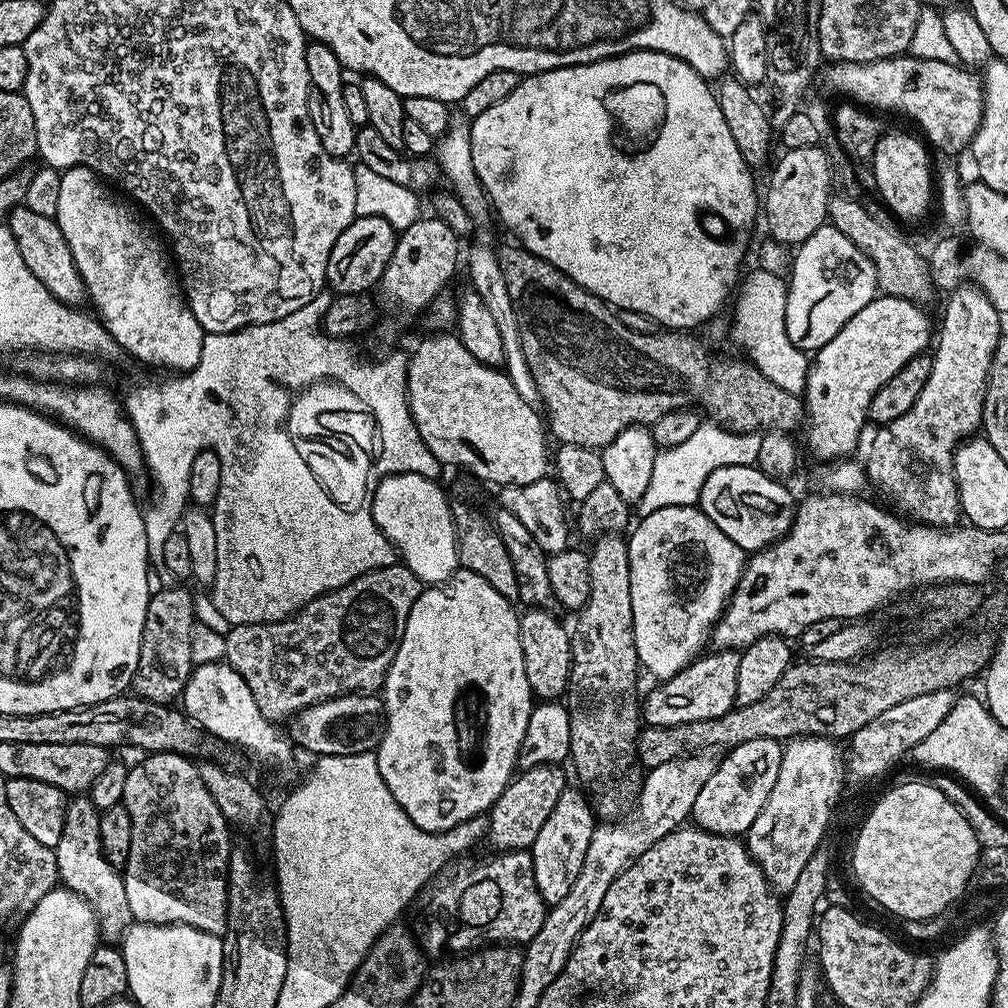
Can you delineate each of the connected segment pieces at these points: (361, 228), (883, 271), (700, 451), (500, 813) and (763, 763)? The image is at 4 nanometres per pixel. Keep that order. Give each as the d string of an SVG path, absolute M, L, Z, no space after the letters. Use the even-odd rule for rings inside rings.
M357 216L338 234L338 242L330 250L324 275L327 287L336 296L358 296L372 290L368 288L375 289L390 258L394 258L397 235L397 225L387 216Z
M834 196L828 204L828 220L831 227L836 228L842 234L854 242L863 253L870 258L875 266L875 276L877 289L886 296L898 297L903 300L915 300L925 302L934 295L934 287L928 277L928 261L900 234L880 222L870 211L866 210L861 201L850 198L840 198Z
M715 422L701 423L700 428L695 430L686 442L673 448L657 451L654 474L650 474L650 486L646 490L646 494L642 494L642 498L638 501L639 515L641 517L649 516L654 514L654 510L662 510L670 506L686 508L695 505L700 499L700 491L706 478L710 478L710 474L714 474L714 470L718 470L722 466L755 465L758 458L759 442L760 436L754 432L731 432L729 428Z
M539 764L523 769L509 782L506 790L502 790L498 802L494 802L494 806L487 813L486 840L496 850L528 850L537 843L546 818L550 818L550 810L554 810L554 805L562 796L562 790L569 787L570 780L564 777L562 769L560 764Z
M754 738L750 742L742 742L727 755L699 791L691 819L708 832L739 837L747 833L754 818L758 818L762 806L766 806L766 798L770 798L770 790L774 790L774 782L778 782L782 744L770 738Z

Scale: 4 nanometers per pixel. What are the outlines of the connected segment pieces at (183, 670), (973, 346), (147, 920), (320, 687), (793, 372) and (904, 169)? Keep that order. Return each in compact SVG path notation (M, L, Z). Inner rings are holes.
M187 587L164 588L161 592L153 591L148 597L146 622L142 626L140 639L140 657L136 675L132 677L131 687L135 695L143 700L153 700L156 704L171 705L179 701L184 694L184 687L192 677L194 667L190 658L190 638L192 629L197 627L196 612L192 609L192 596Z
M965 282L960 287L954 289L947 297L948 305L944 308L944 329L939 329L938 339L935 341L934 349L931 353L932 369L930 370L930 378L926 382L926 386L922 386L922 394L918 394L918 402L914 402L914 406L910 406L910 410L906 410L906 414L902 414L902 418L894 418L894 422L889 424L879 425L875 429L876 437L872 440L872 449L868 452L868 460L866 459L866 471L868 473L869 481L873 485L877 484L894 503L895 507L899 509L905 517L911 518L913 521L922 524L931 524L933 526L952 526L957 523L956 516L961 515L960 511L960 491L956 489L956 475L952 469L952 459L956 453L957 448L961 443L973 435L972 432L981 427L984 423L984 395L988 389L988 374L992 371L992 359L996 353L996 347L1002 335L1000 329L1000 321L1002 321L1001 312L996 310L990 302L990 298L979 287L977 283Z
M153 752L140 759L144 760L138 761L136 765L133 763L129 767L122 801L124 808L130 810L130 822L134 826L134 838L130 842L130 858L127 866L122 870L126 898L130 898L132 919L141 924L185 924L191 928L223 937L230 927L228 922L228 856L234 847L233 841L228 841L230 825L224 819L222 810L214 806L214 798L210 798L210 790L206 790L202 782L199 767L195 763L192 765L193 761L189 757L180 756L177 752Z
M397 562L385 568L376 568L372 572L367 572L358 578L354 578L354 582L336 589L335 592L328 592L325 596L311 600L299 612L295 612L293 616L288 616L284 620L279 620L273 624L231 625L224 637L226 642L226 662L231 668L238 670L238 674L242 674L246 686L250 686L250 694L254 694L254 702L258 702L258 710L262 710L265 718L273 722L281 722L280 720L284 719L284 721L287 721L295 716L297 712L301 712L303 708L309 708L311 704L321 704L324 700L332 700L333 697L346 692L379 693L384 687L384 679L388 673L388 667L394 662L394 654L402 642L402 634L406 630L406 622L410 618L410 610L414 606L416 599L420 596L421 591L421 580L409 570L405 563Z
M755 267L743 277L740 298L734 310L734 320L730 322L730 338L748 351L753 367L772 385L792 395L803 395L808 381L810 358L807 353L794 346L786 333L787 283L783 277Z
M889 131L874 150L875 191L880 192L884 204L904 220L920 220L934 204L934 172L928 169L928 152L923 139L915 140L904 132Z

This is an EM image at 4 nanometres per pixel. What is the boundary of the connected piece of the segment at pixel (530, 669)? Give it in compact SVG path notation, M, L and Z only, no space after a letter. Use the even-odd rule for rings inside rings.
M532 606L527 610L528 612L521 611L519 613L520 621L518 622L518 642L522 642L522 662L526 666L526 682L530 682L530 690L532 691L533 697L537 701L543 702L545 700L560 700L563 697L564 691L569 691L570 681L572 678L572 638L569 632L569 629L564 629L562 625L560 625L560 620L555 616L552 612L547 612L549 609L544 606Z

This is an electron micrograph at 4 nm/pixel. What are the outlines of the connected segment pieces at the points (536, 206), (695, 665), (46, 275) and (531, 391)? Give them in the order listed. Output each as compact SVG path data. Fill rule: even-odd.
M627 52L624 56L612 56L609 60L599 60L593 64L575 64L569 68L528 74L509 96L502 98L502 102L475 116L471 126L470 150L480 185L484 187L484 194L495 215L496 212L500 215L501 222L517 236L515 239L526 251L550 262L550 266L562 270L562 274L570 277L575 284L594 293L613 309L637 311L668 330L696 330L692 328L706 325L721 311L719 308L723 306L724 299L741 279L740 259L744 252L736 244L723 244L708 236L707 230L700 225L702 217L696 208L700 208L700 204L712 204L712 212L720 208L719 219L723 223L728 223L732 228L744 228L755 216L757 219L758 192L756 196L753 169L748 167L742 154L738 154L738 145L726 127L726 118L722 118L715 91L709 81L699 76L686 62L665 52Z
M736 650L710 652L686 665L678 675L657 683L655 685L657 688L642 700L642 716L651 727L677 728L679 724L699 724L717 720L719 716L725 716L727 712L737 707L740 652Z
M21 206L8 215L6 227L10 230L12 240L18 242L18 254L22 254L22 262L26 262L30 274L34 274L34 278L38 278L46 290L58 298L58 302L79 309L80 303L86 300L84 283L74 262L74 254L70 254L70 242L66 242L66 234L62 234L55 219Z
M484 232L478 233L476 240L480 244L474 245L469 252L468 249L466 252L468 276L472 279L472 284L470 284L471 291L476 292L478 298L482 298L482 302L486 302L490 315L494 317L494 322L498 325L498 331L502 334L503 372L510 378L510 382L514 382L514 390L518 390L518 394L522 394L522 402L533 406L539 405L540 395L534 382L534 374L530 374L530 366L526 366L526 354L522 350L522 338L520 337L520 327L514 310L514 302L510 298L510 290L506 286L506 278L502 274L502 266L498 266L496 248L493 245L484 244L488 240L488 236Z

